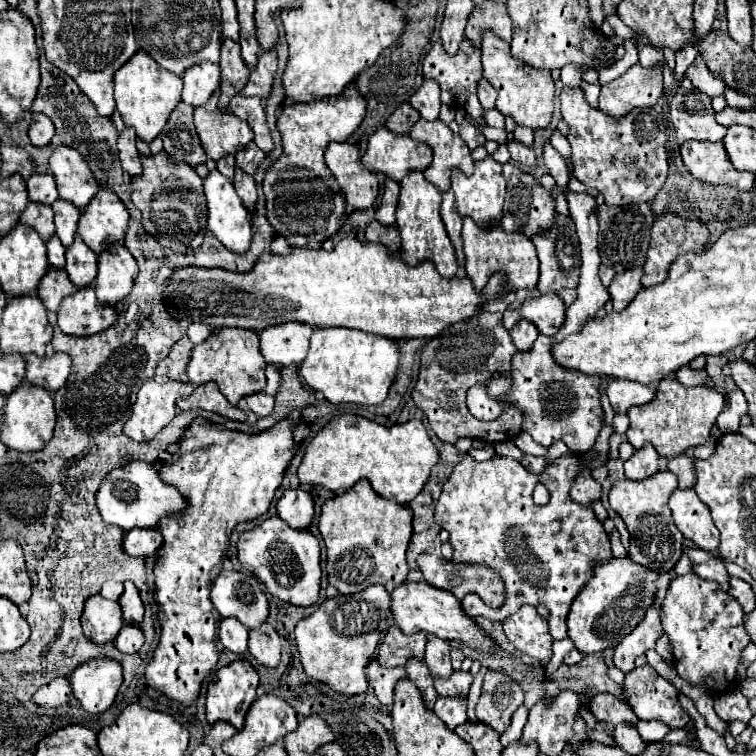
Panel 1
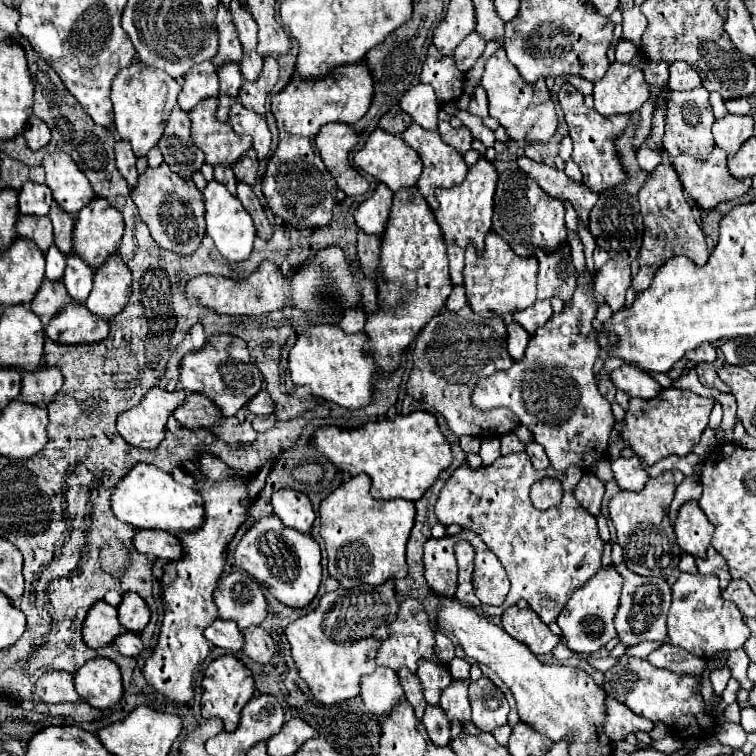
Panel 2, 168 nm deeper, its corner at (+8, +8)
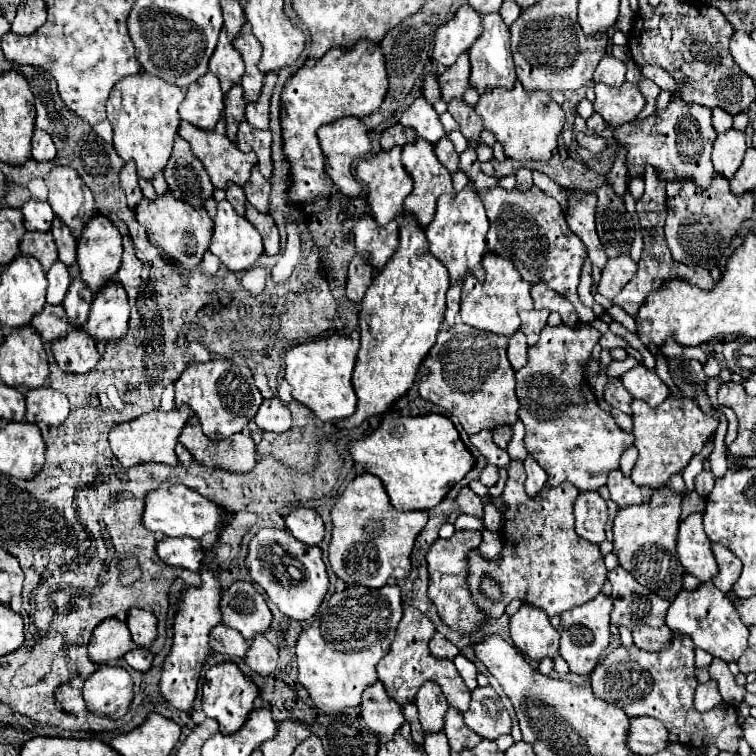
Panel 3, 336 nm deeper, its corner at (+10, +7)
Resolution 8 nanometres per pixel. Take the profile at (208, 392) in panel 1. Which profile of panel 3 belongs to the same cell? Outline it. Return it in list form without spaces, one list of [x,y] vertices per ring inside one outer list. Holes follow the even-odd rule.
[[[191,417],[189,423],[185,423],[179,441],[203,465],[245,473],[253,469],[257,461],[257,449],[251,435],[237,433],[229,439],[223,439],[221,443],[213,443],[211,439],[205,439],[205,433],[201,431],[197,417]]]

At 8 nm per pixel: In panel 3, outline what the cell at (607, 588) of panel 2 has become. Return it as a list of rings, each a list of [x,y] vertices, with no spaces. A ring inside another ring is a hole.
[[[597,595],[597,599],[591,599],[589,603],[583,603],[581,607],[575,607],[573,611],[565,611],[561,615],[561,625],[559,625],[559,635],[561,635],[561,647],[559,653],[561,657],[569,663],[573,673],[585,675],[591,673],[601,657],[601,653],[609,645],[609,613],[613,609],[613,597],[611,595]]]

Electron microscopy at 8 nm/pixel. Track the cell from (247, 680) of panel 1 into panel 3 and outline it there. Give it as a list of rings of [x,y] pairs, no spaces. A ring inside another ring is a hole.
[[[225,661],[219,665],[213,665],[207,673],[205,673],[205,681],[203,681],[203,711],[207,717],[219,721],[219,729],[223,735],[235,733],[249,717],[251,709],[253,709],[253,701],[259,695],[259,689],[253,681],[247,679],[247,675],[233,663],[233,661]]]

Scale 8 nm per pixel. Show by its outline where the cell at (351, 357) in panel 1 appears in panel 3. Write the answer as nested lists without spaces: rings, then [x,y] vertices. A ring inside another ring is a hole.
[[[325,335],[291,347],[285,355],[285,379],[293,389],[293,399],[309,407],[321,421],[351,417],[357,407],[357,395],[351,383],[357,351],[359,341],[347,335]]]

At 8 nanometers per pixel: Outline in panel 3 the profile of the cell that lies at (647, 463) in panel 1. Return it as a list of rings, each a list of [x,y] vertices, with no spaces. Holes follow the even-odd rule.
[[[621,469],[609,473],[607,487],[609,487],[609,491],[611,491],[611,499],[613,499],[619,507],[643,503],[641,487],[637,487],[637,485],[631,481],[631,477],[623,475]]]

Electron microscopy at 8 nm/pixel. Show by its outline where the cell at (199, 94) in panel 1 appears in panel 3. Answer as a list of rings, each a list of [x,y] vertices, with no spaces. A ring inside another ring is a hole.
[[[207,71],[201,79],[193,81],[185,99],[179,107],[179,115],[183,121],[193,123],[199,129],[213,129],[223,113],[223,91],[219,87],[219,79]]]

